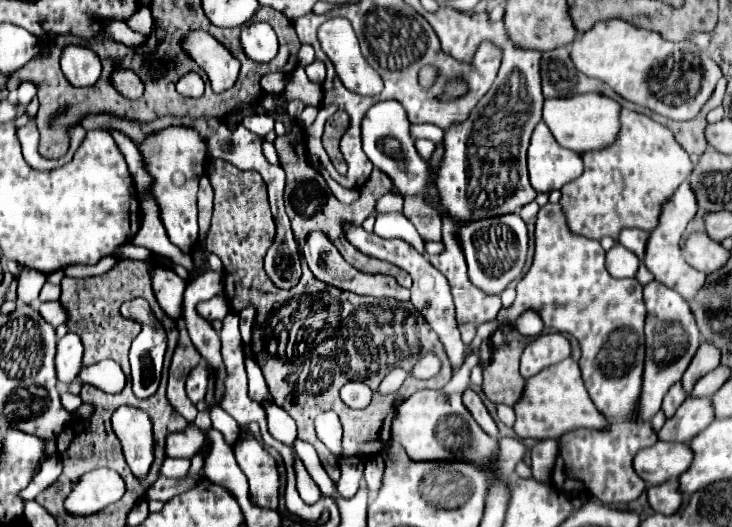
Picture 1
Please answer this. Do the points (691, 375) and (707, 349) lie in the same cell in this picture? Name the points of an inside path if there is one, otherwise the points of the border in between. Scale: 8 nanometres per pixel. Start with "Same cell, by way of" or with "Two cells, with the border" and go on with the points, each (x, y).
Same cell, by way of (703, 362)

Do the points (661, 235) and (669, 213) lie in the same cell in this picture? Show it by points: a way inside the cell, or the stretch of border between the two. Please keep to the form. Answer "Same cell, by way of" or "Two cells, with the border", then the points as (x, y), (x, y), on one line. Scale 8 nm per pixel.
Same cell, by way of (669, 224)

